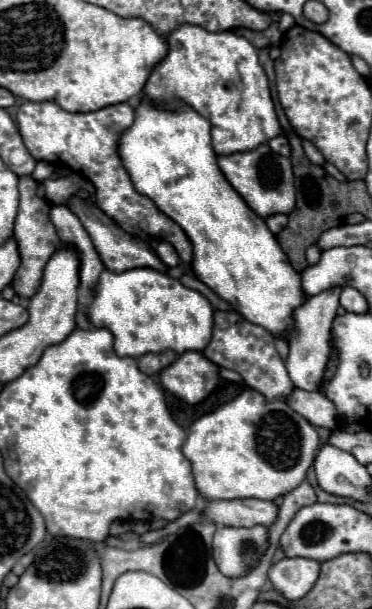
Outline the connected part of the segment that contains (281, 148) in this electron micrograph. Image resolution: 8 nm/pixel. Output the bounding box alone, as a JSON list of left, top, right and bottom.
[268,136,290,156]

